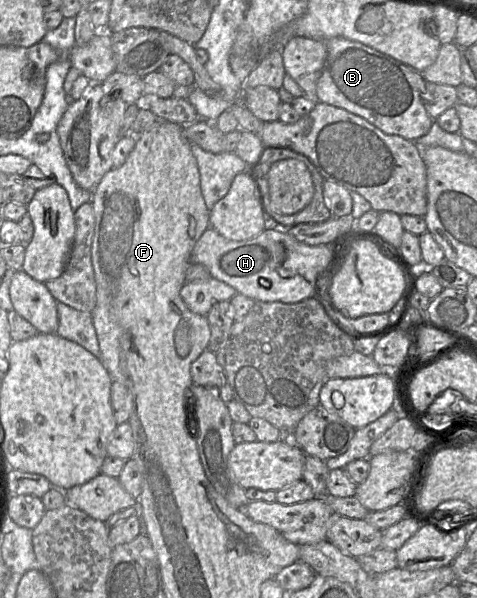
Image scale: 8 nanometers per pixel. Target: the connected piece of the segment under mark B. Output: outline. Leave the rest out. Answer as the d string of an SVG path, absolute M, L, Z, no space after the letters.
M343 37L324 40L327 57L317 81L316 101L359 115L386 134L416 141L435 121L423 104L426 80L421 72L362 43Z

